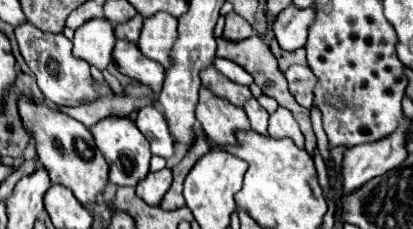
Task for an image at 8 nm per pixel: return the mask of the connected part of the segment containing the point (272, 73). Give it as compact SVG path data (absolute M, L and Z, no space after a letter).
M253 35L253 37L245 39L245 41L239 41L239 43L231 43L231 41L225 41L223 37L219 37L219 39L217 39L217 57L229 59L229 61L235 61L237 65L241 65L241 67L253 77L253 81L261 87L261 91L263 91L265 95L273 97L281 107L289 109L289 111L295 115L295 119L297 119L297 123L301 125L301 131L303 131L303 135L305 135L305 151L313 157L313 155L315 155L315 149L317 149L317 139L315 139L315 133L313 133L313 129L311 129L309 109L301 107L301 105L293 99L293 95L289 93L287 79L285 79L285 75L279 71L277 59L273 57L271 49L269 49L257 35Z

